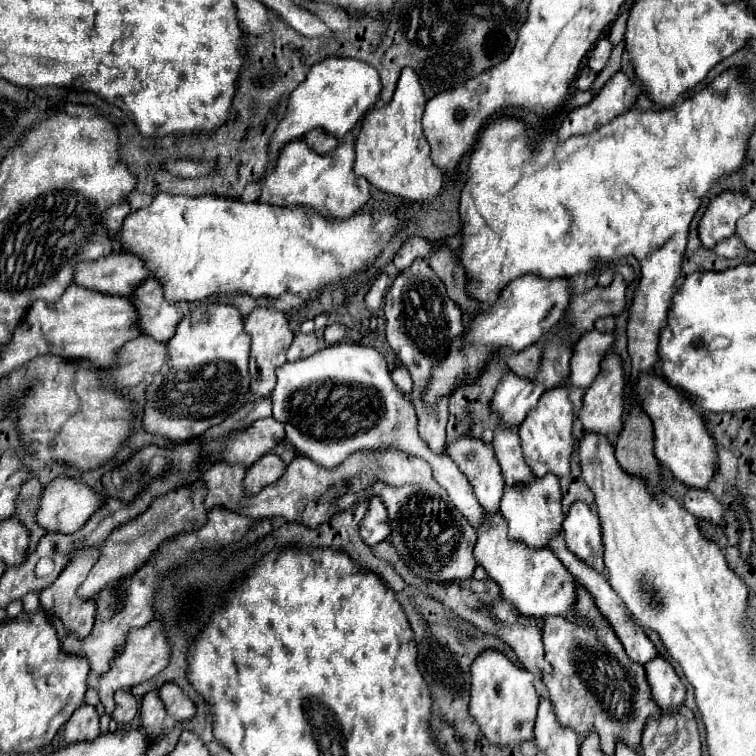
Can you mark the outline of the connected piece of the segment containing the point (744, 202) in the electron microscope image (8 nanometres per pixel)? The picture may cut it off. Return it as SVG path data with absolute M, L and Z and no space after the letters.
M722 192L712 198L708 210L700 220L700 240L706 250L712 250L720 240L732 236L736 232L736 222L748 214L752 208L752 200L744 194Z

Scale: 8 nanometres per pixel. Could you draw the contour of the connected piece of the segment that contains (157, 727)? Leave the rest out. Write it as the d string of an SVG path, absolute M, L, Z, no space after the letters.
M148 692L142 698L142 706L140 706L140 726L144 728L144 732L150 740L156 740L162 736L164 718L166 718L166 710L164 710L164 704L160 702L158 694Z

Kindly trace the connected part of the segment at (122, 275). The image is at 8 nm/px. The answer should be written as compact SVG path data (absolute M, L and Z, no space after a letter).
M112 252L110 256L78 264L74 282L102 294L132 296L148 276L150 272L144 258L130 252Z

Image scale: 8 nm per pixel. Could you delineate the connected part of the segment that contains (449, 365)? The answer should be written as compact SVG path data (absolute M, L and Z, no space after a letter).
M540 276L516 278L512 284L508 284L508 288L504 288L496 304L492 304L472 320L468 332L452 344L452 350L448 352L446 360L432 370L432 378L424 394L426 402L432 404L440 396L446 396L450 390L474 380L496 348L510 346L514 352L520 352L526 346L540 342L550 330L554 330L560 324L568 304L570 304L568 278L560 280L544 280Z

